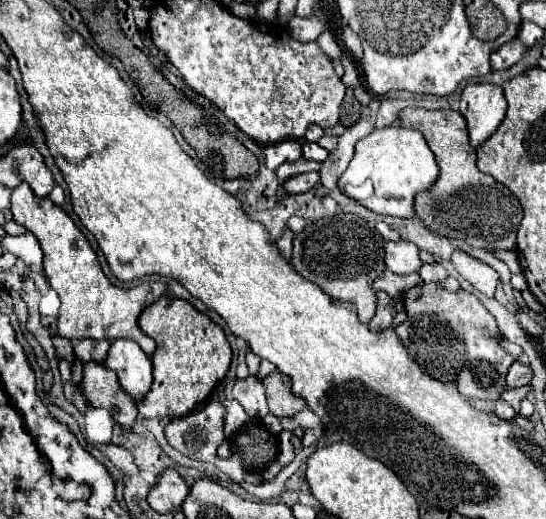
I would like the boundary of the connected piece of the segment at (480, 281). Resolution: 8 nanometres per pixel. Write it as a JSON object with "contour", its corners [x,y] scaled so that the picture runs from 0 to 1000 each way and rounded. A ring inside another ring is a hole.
{"contour":[[[833,482],[826,493],[826,505],[833,513],[833,520],[877,563],[885,563],[888,570],[903,570],[907,566],[907,551],[914,543],[914,528],[907,516],[899,516],[896,509],[852,489],[848,482]]]}

